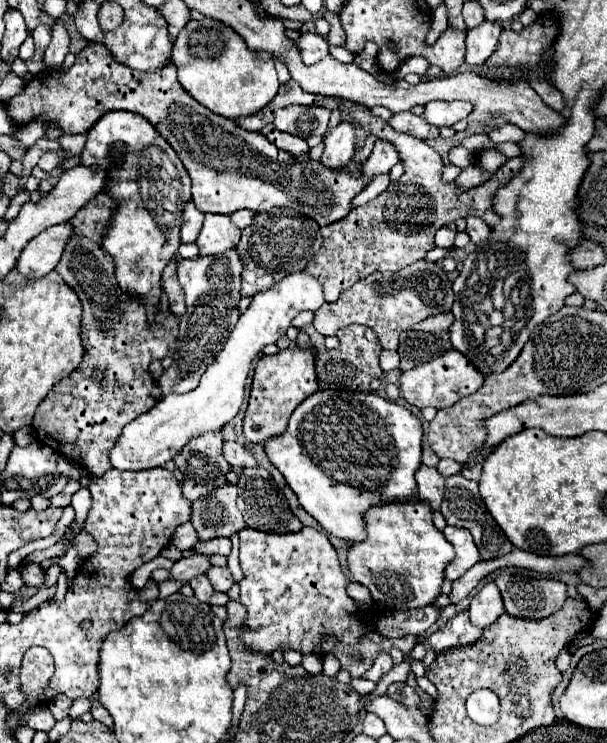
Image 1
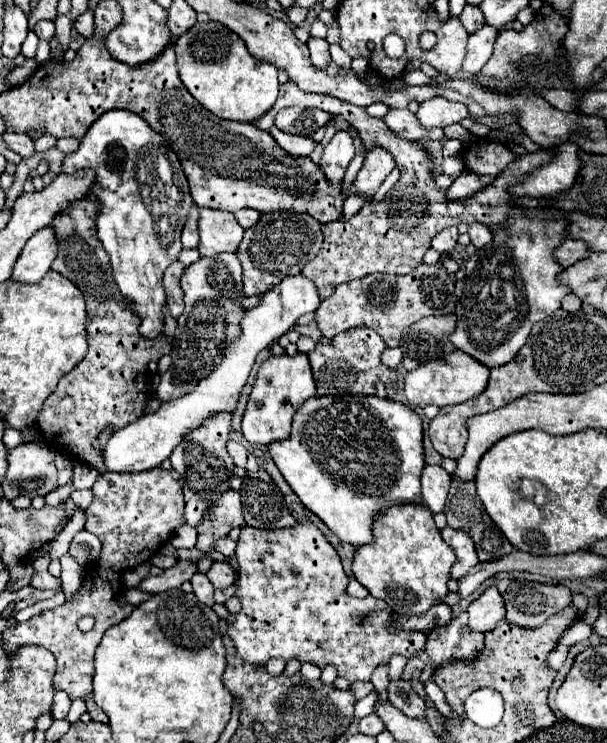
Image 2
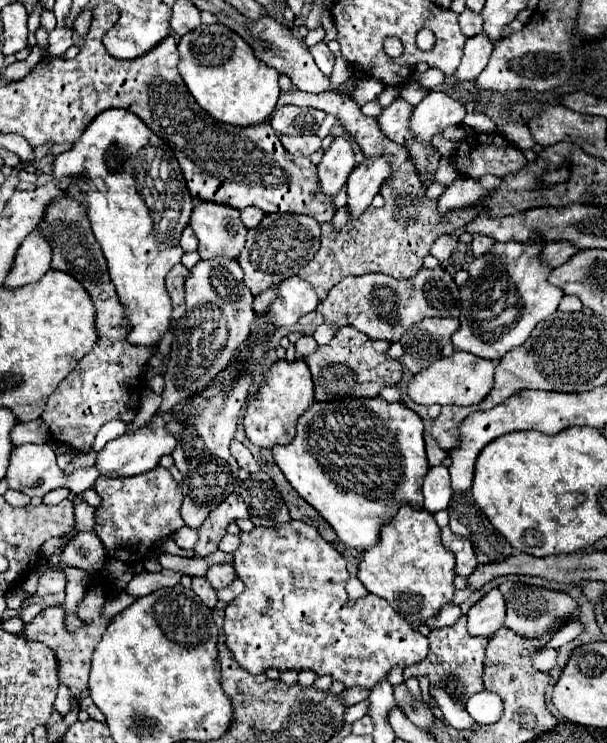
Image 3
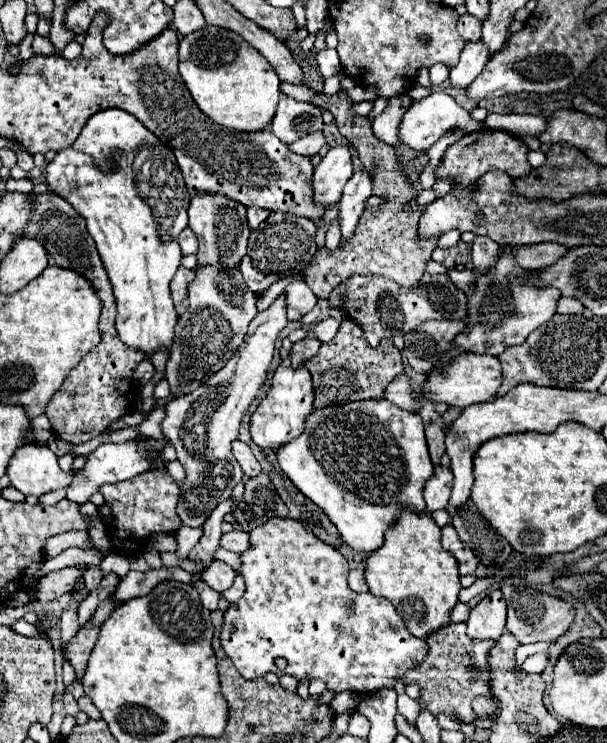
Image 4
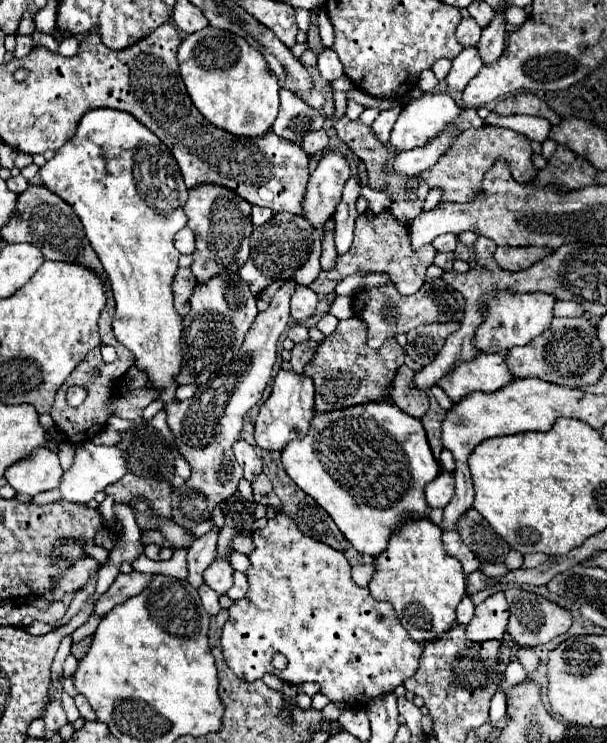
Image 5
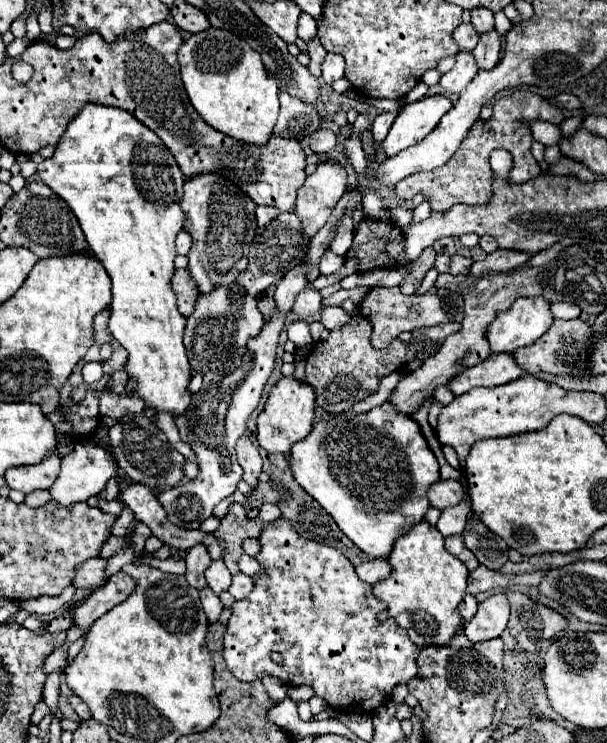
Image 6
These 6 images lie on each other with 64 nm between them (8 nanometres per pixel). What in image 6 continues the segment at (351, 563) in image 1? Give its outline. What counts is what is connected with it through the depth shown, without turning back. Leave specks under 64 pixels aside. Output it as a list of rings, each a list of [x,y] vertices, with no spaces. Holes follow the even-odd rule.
[[[426,520],[412,526],[410,532],[396,538],[386,562],[392,572],[386,580],[376,582],[372,592],[378,600],[386,602],[390,616],[408,632],[410,640],[424,646],[448,644],[456,630],[462,628],[458,606],[466,594],[468,568],[444,548],[444,536]]]

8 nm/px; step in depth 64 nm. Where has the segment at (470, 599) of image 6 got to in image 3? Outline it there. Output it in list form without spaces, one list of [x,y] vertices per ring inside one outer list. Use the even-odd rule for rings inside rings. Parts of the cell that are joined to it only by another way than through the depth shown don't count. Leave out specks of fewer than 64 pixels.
[[[446,604],[446,606],[440,608],[440,612],[438,612],[436,616],[424,620],[424,624],[426,624],[430,630],[434,630],[434,628],[444,628],[444,626],[452,626],[460,616],[462,616],[462,612],[460,612],[460,608],[458,608],[456,604]]]

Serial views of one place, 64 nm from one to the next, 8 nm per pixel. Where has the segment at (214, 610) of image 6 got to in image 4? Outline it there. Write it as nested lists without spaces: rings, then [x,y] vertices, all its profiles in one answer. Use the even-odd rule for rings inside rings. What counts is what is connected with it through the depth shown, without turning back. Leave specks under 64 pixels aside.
[[[198,580],[198,582],[194,582],[194,588],[198,590],[198,594],[200,594],[200,600],[202,600],[202,604],[208,608],[208,610],[216,610],[218,608],[218,600],[220,600],[220,594],[218,592],[214,592],[204,580]]]

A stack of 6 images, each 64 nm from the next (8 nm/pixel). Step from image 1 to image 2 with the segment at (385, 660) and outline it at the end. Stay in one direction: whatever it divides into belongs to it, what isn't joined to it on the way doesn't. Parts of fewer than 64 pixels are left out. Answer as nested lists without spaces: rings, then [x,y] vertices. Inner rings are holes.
[[[380,664],[374,674],[372,674],[372,684],[376,686],[376,690],[380,692],[380,700],[386,700],[388,698],[388,664]]]

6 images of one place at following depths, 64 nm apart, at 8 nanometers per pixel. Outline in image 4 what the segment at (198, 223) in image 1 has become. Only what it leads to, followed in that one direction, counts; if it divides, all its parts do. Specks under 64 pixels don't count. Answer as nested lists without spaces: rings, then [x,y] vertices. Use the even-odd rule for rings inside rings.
[[[184,228],[178,236],[178,244],[182,248],[182,254],[194,254],[198,250],[198,240],[196,234],[190,228]]]

